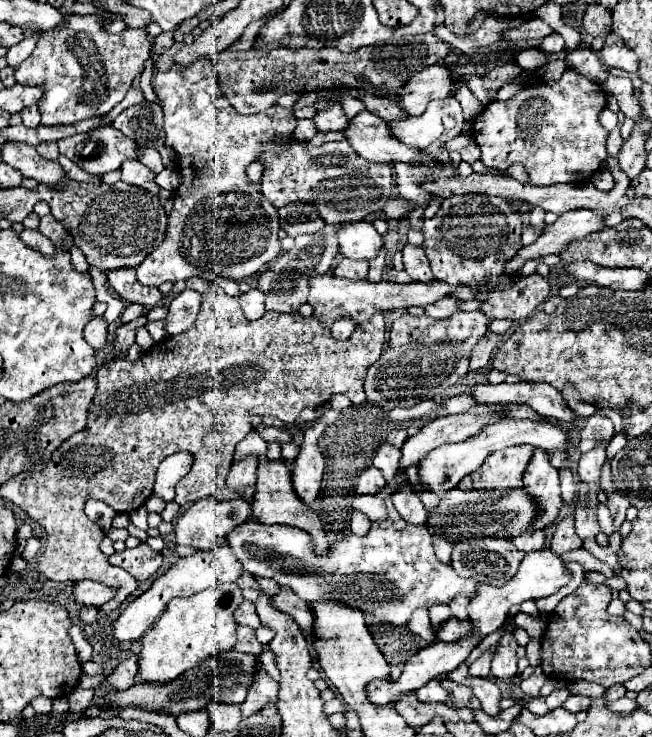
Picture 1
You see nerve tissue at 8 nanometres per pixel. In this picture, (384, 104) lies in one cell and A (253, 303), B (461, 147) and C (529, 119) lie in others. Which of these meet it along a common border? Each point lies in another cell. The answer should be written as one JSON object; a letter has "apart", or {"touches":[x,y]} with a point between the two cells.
{"A":"apart","B":"apart","C":"apart"}

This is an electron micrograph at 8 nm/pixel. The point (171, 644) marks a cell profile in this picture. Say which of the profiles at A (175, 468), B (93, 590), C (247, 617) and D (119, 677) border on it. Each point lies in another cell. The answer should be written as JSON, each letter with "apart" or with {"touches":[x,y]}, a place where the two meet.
{"A":"apart","B":"apart","C":{"touches":[235,611]},"D":{"touches":[139,667]}}

